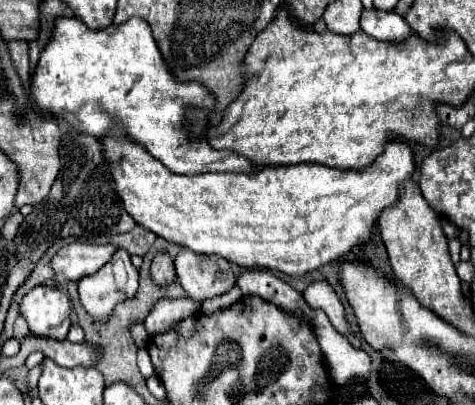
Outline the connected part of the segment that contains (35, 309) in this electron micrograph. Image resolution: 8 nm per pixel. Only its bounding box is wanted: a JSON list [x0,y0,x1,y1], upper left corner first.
[21,284,71,340]

